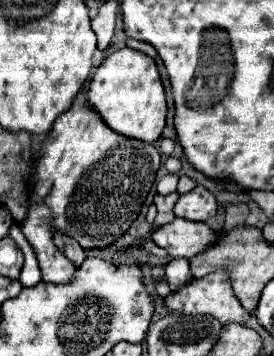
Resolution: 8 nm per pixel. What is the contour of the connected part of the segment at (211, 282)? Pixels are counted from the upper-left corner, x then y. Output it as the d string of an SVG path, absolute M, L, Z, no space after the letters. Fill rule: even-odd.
M225 268L215 270L215 272L207 274L205 278L193 278L181 290L165 296L163 298L163 308L167 312L179 312L179 314L209 314L209 316L217 318L221 324L231 324L231 322L245 324L251 318L251 314L241 306L239 298L235 296L235 292L231 288L229 272Z

